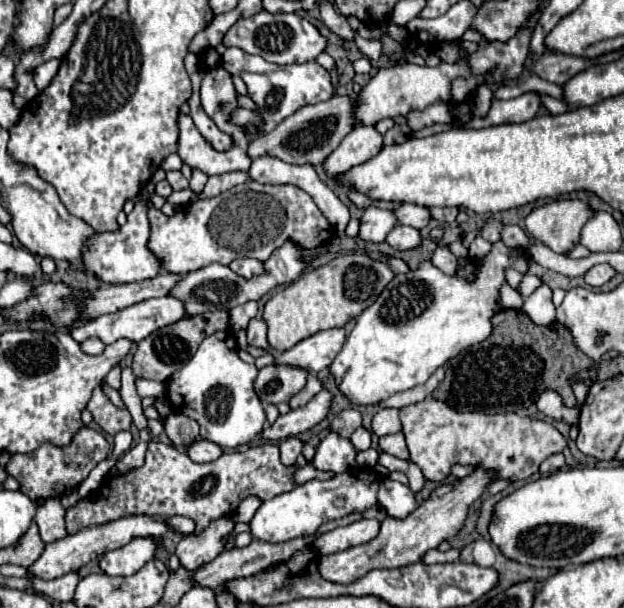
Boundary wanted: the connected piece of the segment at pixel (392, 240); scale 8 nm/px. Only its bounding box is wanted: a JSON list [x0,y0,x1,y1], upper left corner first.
[387,226,421,250]

